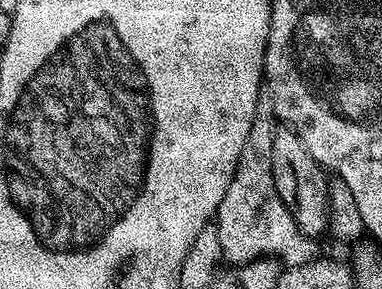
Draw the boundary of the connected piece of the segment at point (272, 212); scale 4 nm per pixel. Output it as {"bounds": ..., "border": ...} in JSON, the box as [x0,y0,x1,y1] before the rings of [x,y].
{"bounds":[213,101,316,267],"border":[[[270,101],[260,102],[245,141],[245,149],[241,149],[237,169],[229,181],[229,189],[225,189],[225,197],[221,197],[221,205],[213,220],[221,241],[221,253],[228,264],[238,265],[254,259],[274,257],[280,264],[296,267],[316,258],[316,240],[300,231],[275,188],[271,158],[276,130],[273,105]]]}

